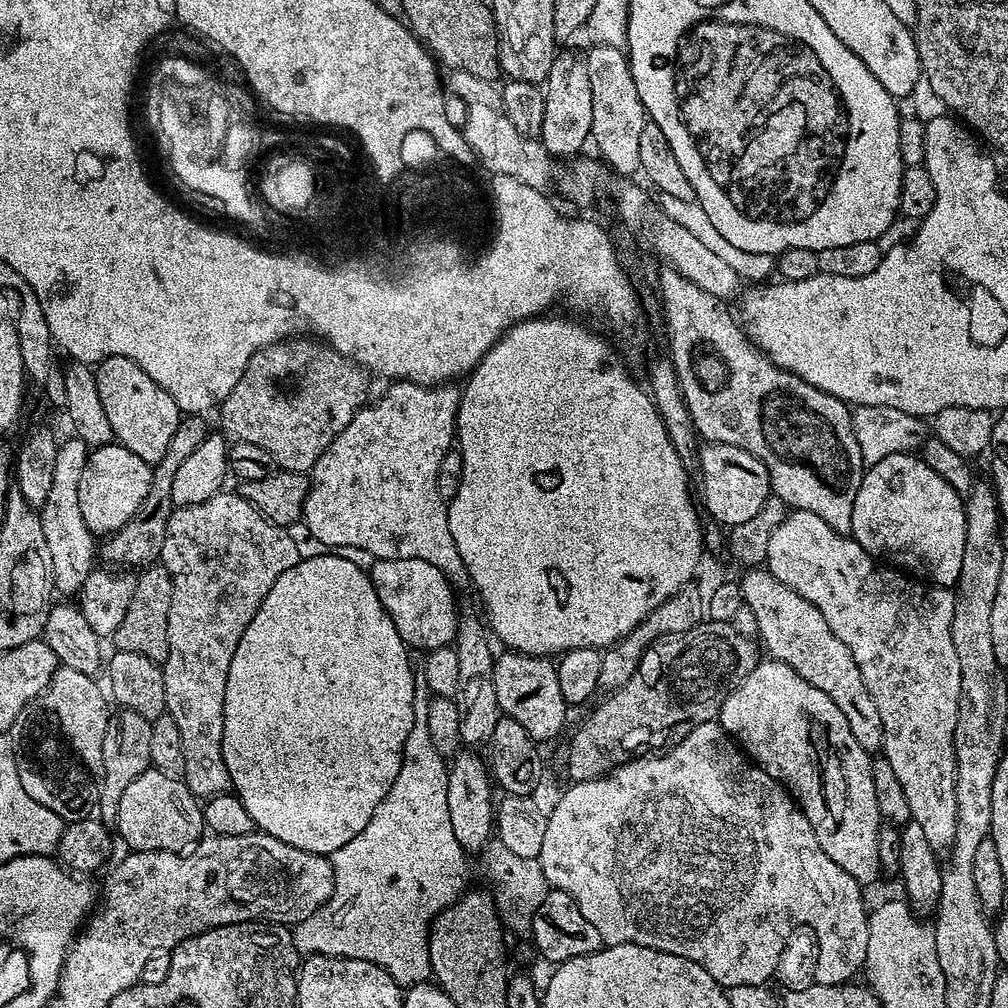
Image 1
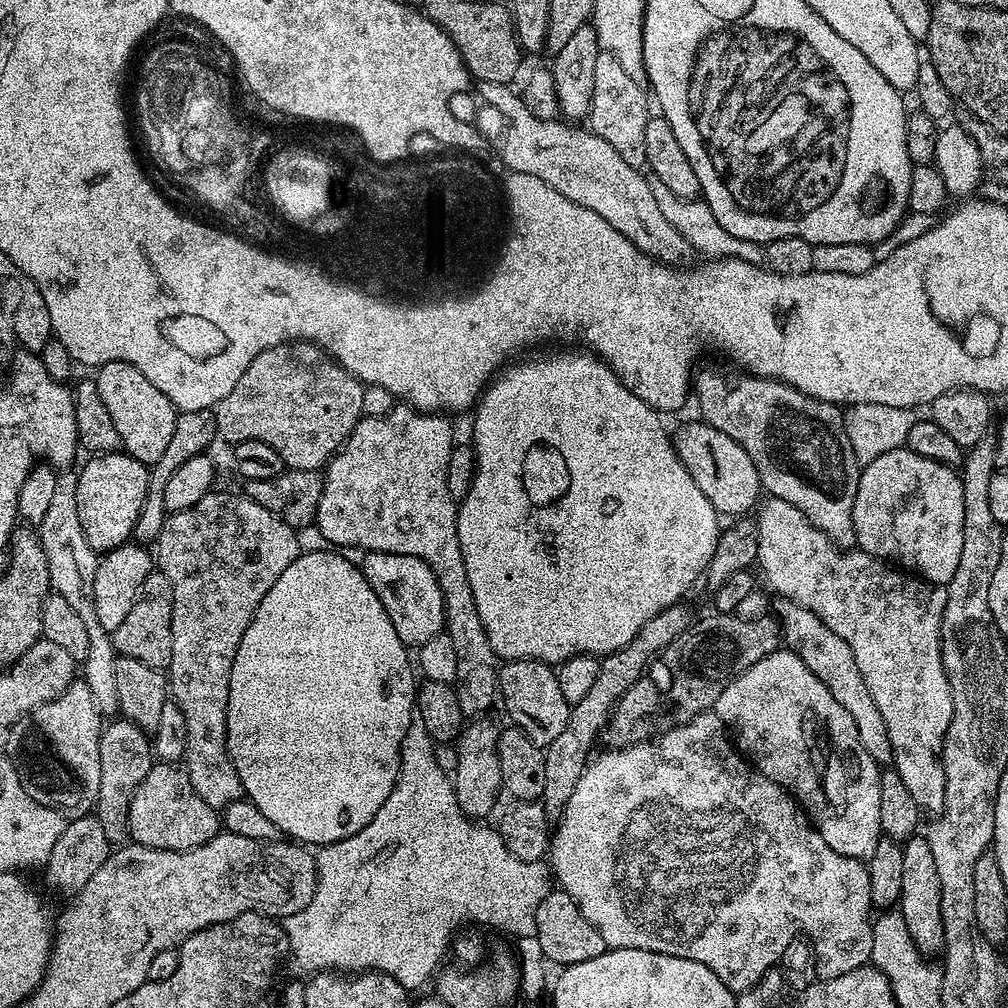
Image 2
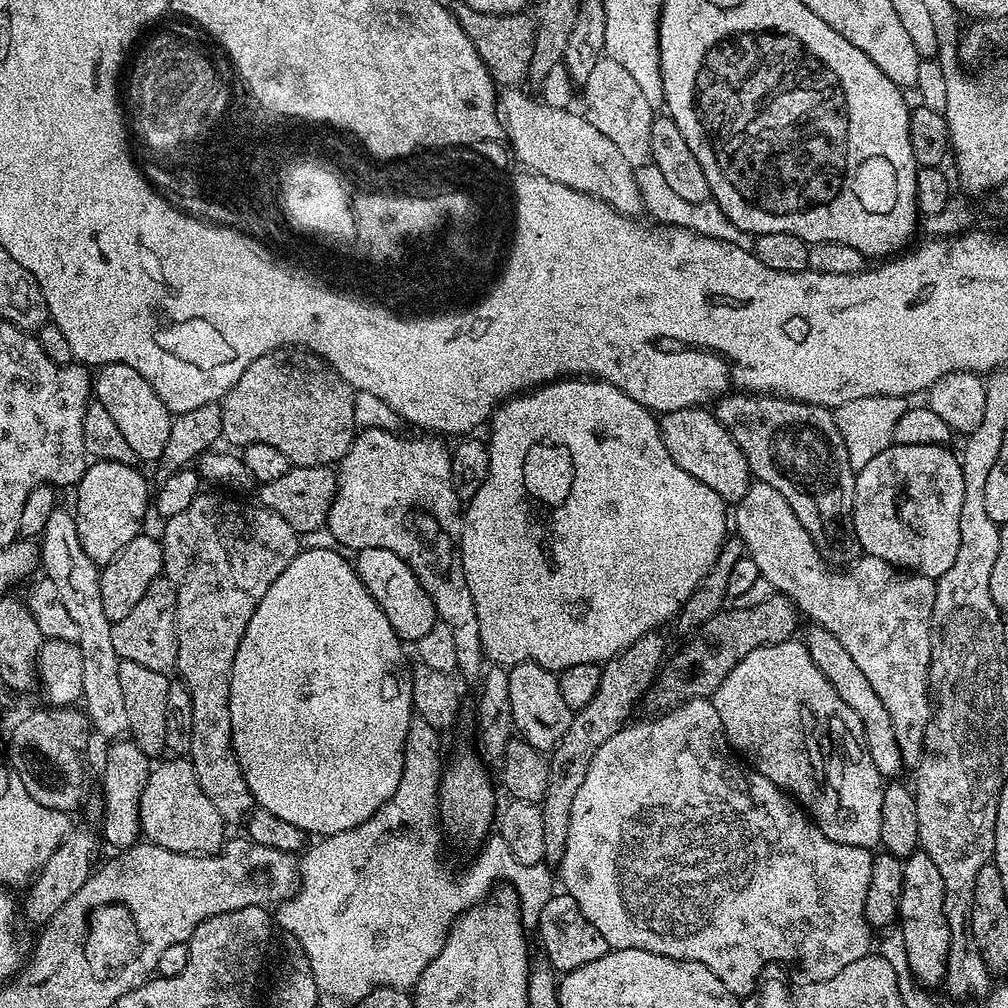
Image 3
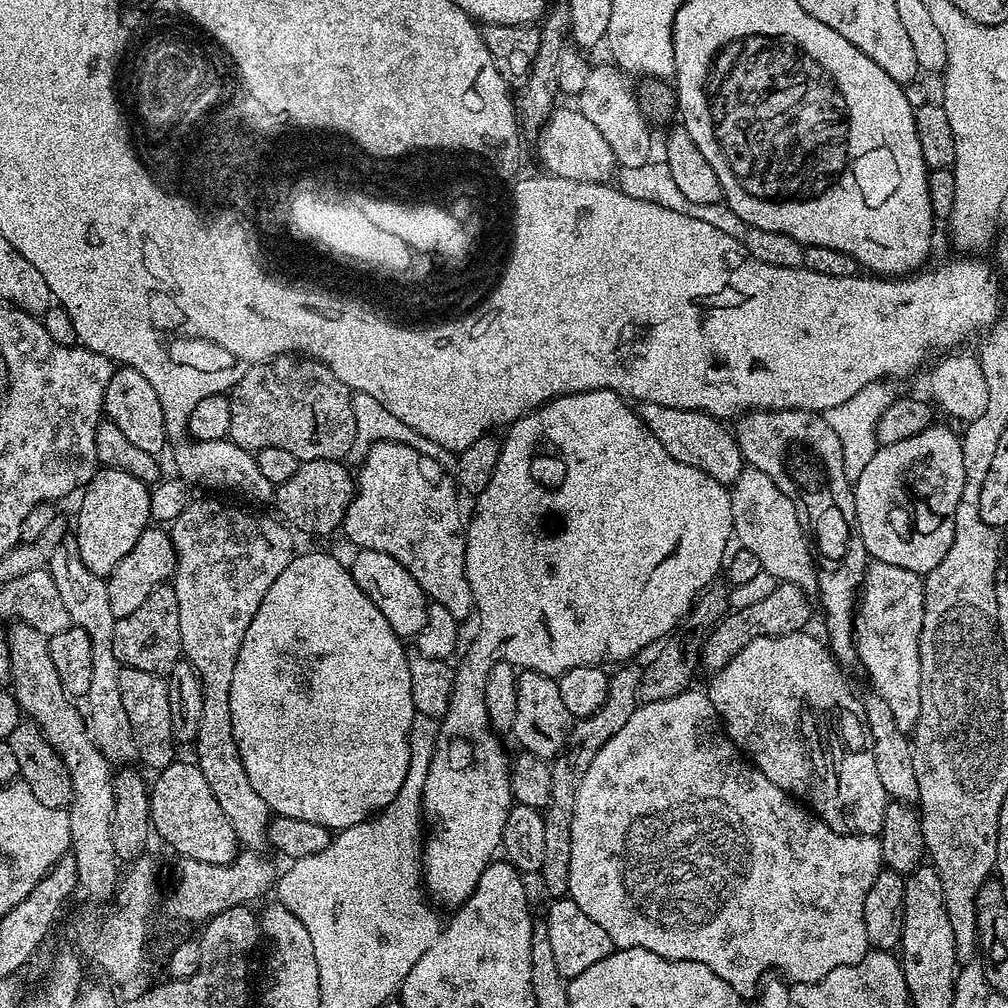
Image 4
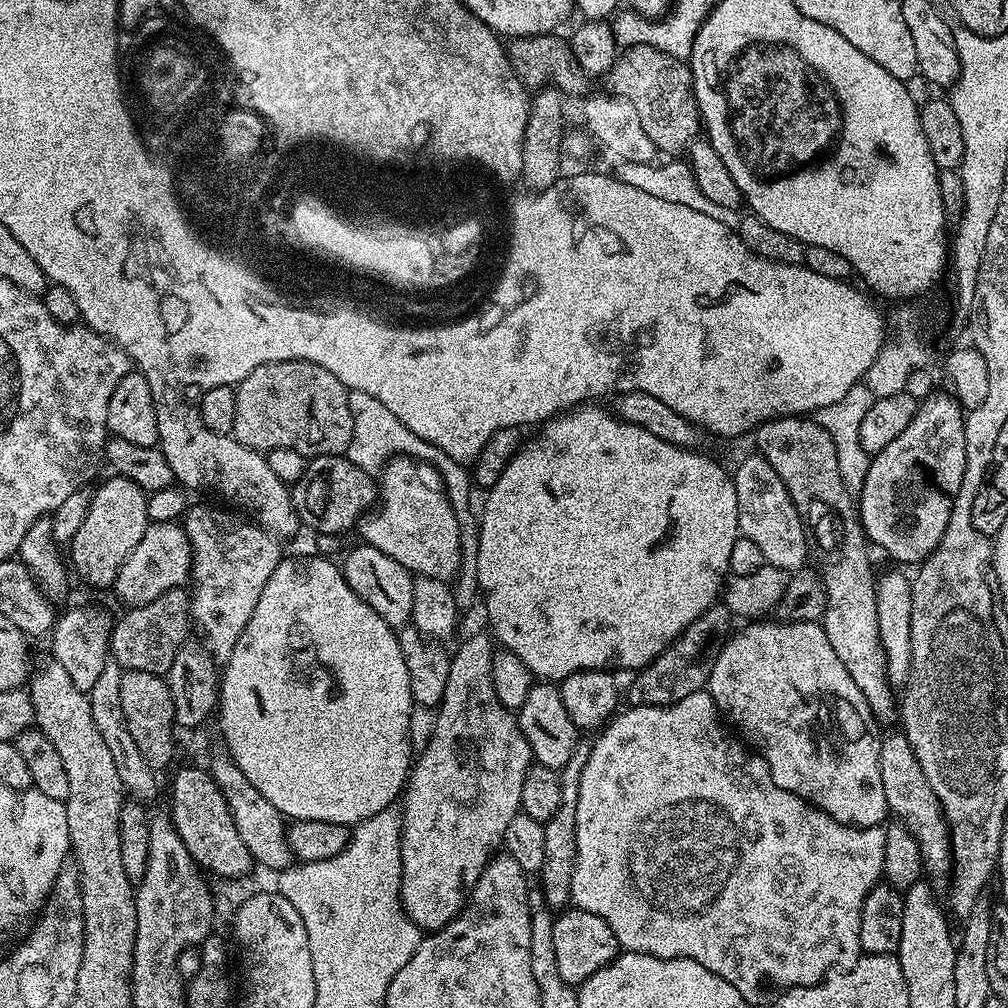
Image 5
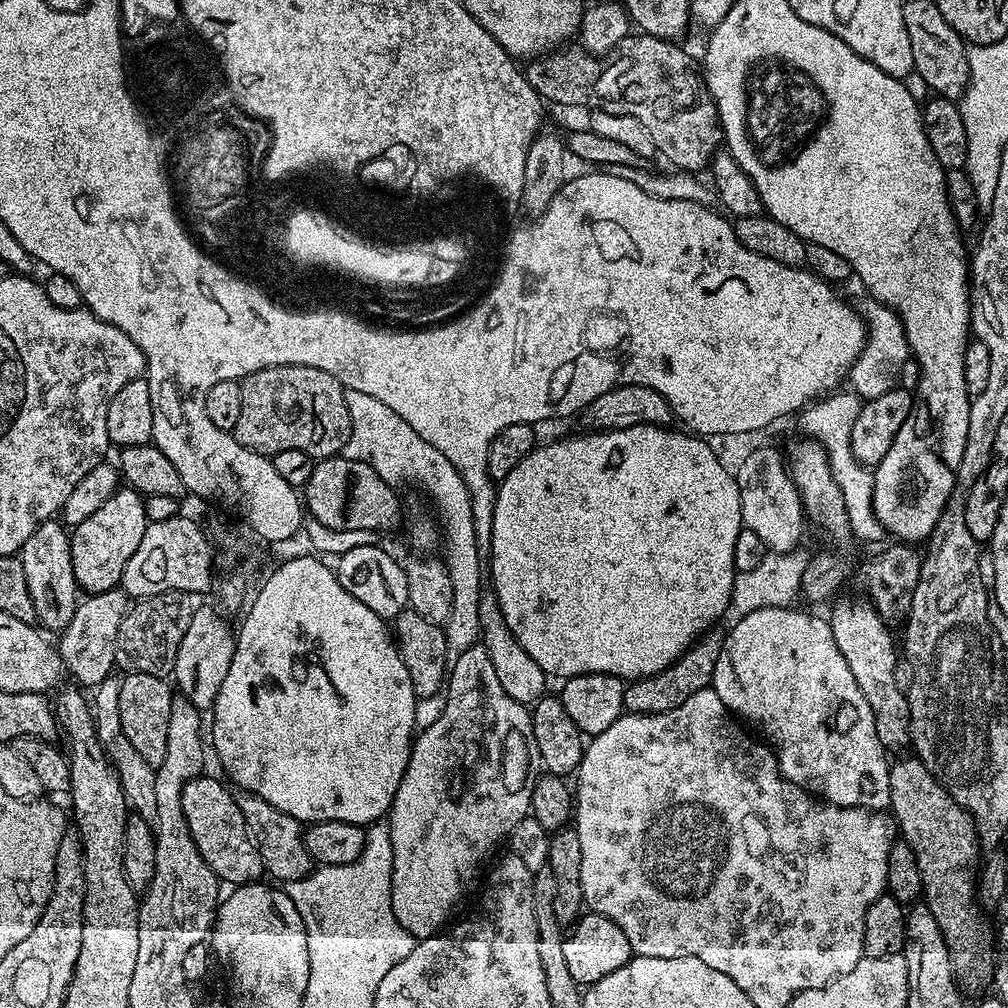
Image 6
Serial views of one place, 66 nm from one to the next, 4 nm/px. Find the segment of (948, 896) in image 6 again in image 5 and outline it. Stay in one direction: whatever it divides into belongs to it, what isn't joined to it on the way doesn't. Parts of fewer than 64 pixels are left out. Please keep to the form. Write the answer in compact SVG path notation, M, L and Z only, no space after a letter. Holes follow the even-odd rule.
M892 731L896 732L889 736L887 733L881 739L878 758L878 770L882 770L882 790L886 790L888 811L899 823L908 827L914 838L918 838L927 879L932 882L947 881L952 875L952 846L944 807L938 802L934 790L930 790L930 782L926 782L926 774L922 774L922 766L918 766L918 758L903 731Z

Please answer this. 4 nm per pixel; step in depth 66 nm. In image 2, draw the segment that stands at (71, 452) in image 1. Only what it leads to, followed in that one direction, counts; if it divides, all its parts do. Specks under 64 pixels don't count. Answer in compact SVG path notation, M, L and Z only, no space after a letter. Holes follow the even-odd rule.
M70 470L58 474L53 499L38 525L40 545L46 550L48 581L51 591L66 598L82 622L85 623L89 649L87 658L82 662L82 679L90 687L93 705L105 715L113 717L119 713L118 686L115 683L117 651L113 646L111 633L98 621L94 607L94 574L97 572L99 559L97 553L86 542L82 534L82 524L78 519L77 475Z

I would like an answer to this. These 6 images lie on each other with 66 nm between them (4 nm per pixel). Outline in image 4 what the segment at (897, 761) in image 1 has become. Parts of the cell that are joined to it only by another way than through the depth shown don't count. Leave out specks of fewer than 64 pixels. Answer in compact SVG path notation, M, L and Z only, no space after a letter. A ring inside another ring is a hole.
M747 466L730 485L730 491L732 494L732 531L735 543L741 548L750 550L750 554L754 554L754 558L758 558L761 569L769 572L777 582L793 584L809 594L815 593L817 565L814 563L814 552L812 560L812 552L808 549L810 540L800 524L794 502L790 502L790 498L786 498L786 494L782 494L782 490L778 490L778 486L774 486L770 474ZM881 560L869 563L856 609L856 658L872 678L871 691L890 706L898 730L911 733L922 704L920 635L924 613L924 576Z

